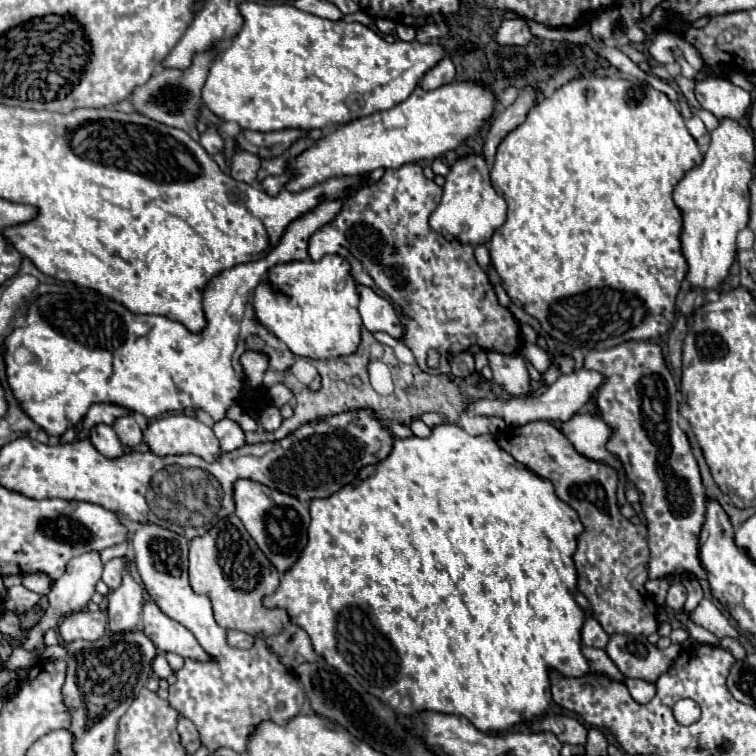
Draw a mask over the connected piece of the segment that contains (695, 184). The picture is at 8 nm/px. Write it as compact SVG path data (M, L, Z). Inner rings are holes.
M721 119L721 125L711 133L711 145L705 153L701 165L691 169L675 187L673 201L681 211L681 253L687 261L687 275L685 281L691 289L717 289L721 281L729 275L729 267L735 261L737 253L737 233L747 227L749 223L749 183L753 179L753 165L755 165L755 143L753 137L745 127L741 127L733 119Z

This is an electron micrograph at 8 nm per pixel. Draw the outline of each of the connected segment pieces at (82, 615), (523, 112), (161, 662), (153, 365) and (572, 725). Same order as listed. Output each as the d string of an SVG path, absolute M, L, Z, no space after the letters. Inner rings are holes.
M79 611L73 615L67 615L59 623L59 635L65 643L85 639L95 641L101 639L107 629L107 615L101 611Z
M525 87L523 93L517 97L517 101L511 107L499 111L493 117L489 133L487 133L487 139L485 139L485 145L483 145L483 157L485 157L485 161L487 161L489 167L493 163L497 145L503 141L503 137L509 131L513 131L517 125L523 123L523 119L527 117L527 111L535 105L535 95L537 95L537 91L533 87Z
M157 655L157 657L153 659L151 667L153 667L153 671L155 671L161 679L167 679L167 677L171 675L171 667L169 667L169 663L167 663L167 659L165 659L163 655Z
M323 201L313 211L305 213L297 221L293 221L285 235L281 237L279 245L263 259L237 265L233 269L223 271L215 279L211 279L209 287L203 293L205 313L207 313L207 327L201 333L187 331L181 323L171 321L167 317L157 315L135 315L129 313L123 305L85 289L79 295L59 295L59 293L47 293L37 297L27 311L25 327L15 329L7 341L5 341L5 363L7 363L7 383L13 391L13 395L23 403L25 413L43 427L49 435L61 437L67 429L75 427L87 413L87 409L93 403L113 403L123 409L129 409L133 413L141 413L149 419L159 417L161 413L169 411L205 411L215 421L223 419L227 409L237 405L243 393L241 379L235 375L231 357L237 347L239 337L239 323L245 315L245 307L249 301L249 293L261 283L261 279L267 275L267 271L279 263L291 263L291 261L305 261L307 255L307 243L311 235L321 229L325 223L333 221L339 213L343 201ZM27 349L35 355L29 363L17 363L15 351Z
M555 715L555 717L543 717L531 723L533 731L553 731L563 743L569 745L585 745L585 725L577 721L575 717L567 715Z

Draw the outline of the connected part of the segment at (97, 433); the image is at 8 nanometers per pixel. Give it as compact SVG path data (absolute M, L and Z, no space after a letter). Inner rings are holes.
M95 425L91 429L91 435L89 435L91 443L95 445L95 449L103 455L107 455L109 459L117 459L119 455L125 453L125 447L123 443L119 443L119 437L115 435L115 431L109 427L109 425Z

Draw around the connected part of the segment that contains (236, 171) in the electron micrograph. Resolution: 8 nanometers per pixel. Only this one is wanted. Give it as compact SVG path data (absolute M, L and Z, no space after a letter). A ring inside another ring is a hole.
M235 151L231 155L231 169L229 175L243 183L253 183L257 179L261 159L257 155L251 155L247 151Z

